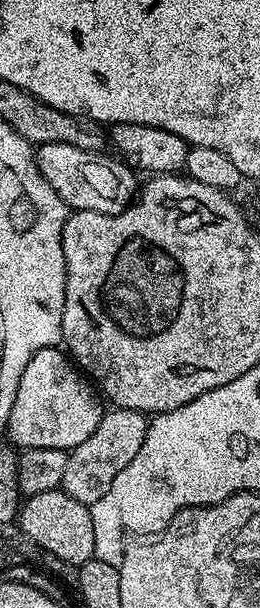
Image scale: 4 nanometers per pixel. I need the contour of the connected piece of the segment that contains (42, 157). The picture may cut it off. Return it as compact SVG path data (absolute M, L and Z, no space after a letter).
M41 144L35 153L35 165L39 167L39 173L45 178L45 182L49 182L53 190L57 190L57 198L61 198L68 209L112 216L123 212L136 199L136 173L132 165L114 155L107 155L103 152L81 150L68 144Z

